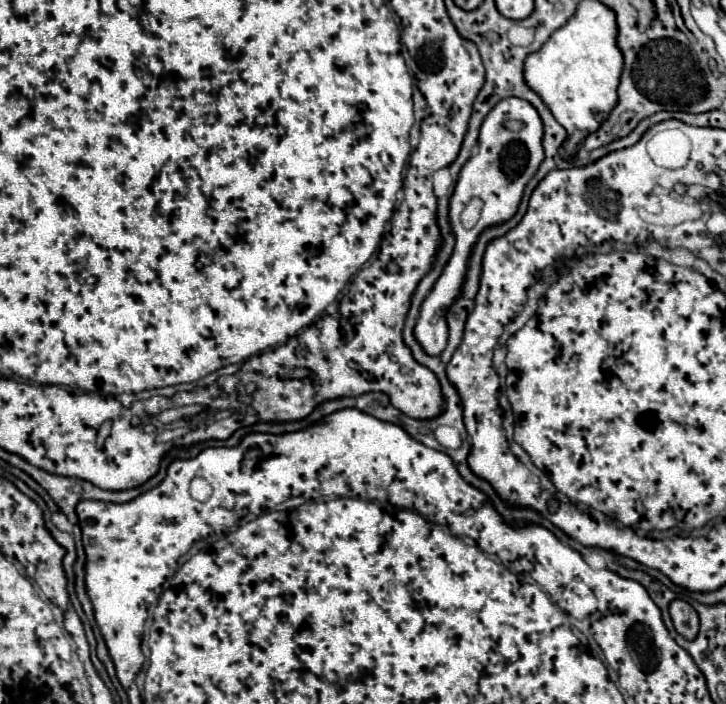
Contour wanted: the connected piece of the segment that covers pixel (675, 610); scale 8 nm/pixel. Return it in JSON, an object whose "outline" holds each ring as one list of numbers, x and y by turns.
{"outline":[[683,600,671,602,669,612,671,612,671,618,673,618,675,630,677,630,683,638,695,640,695,636,697,636,697,632,699,632,697,612,695,612,687,602,683,602]]}

